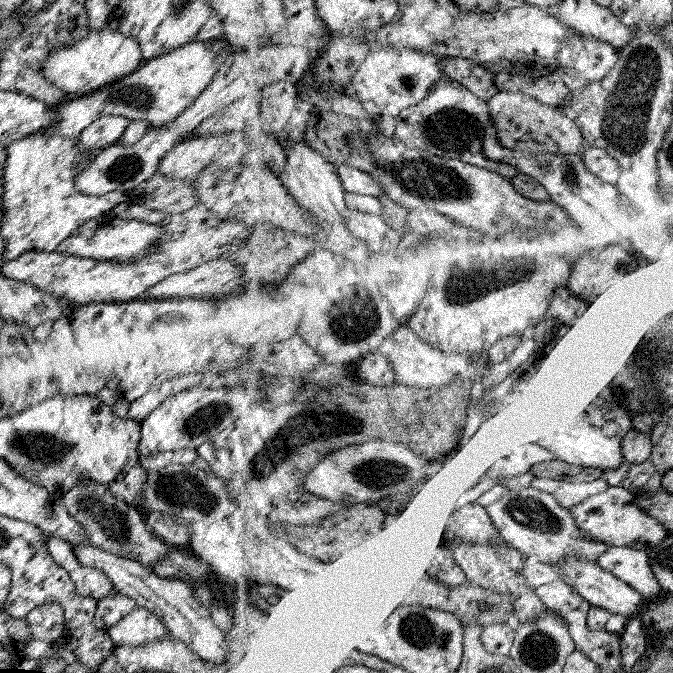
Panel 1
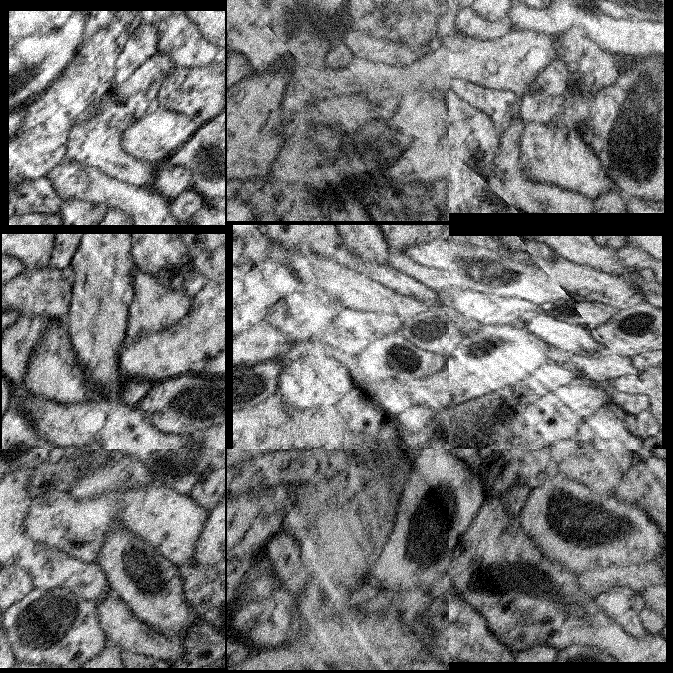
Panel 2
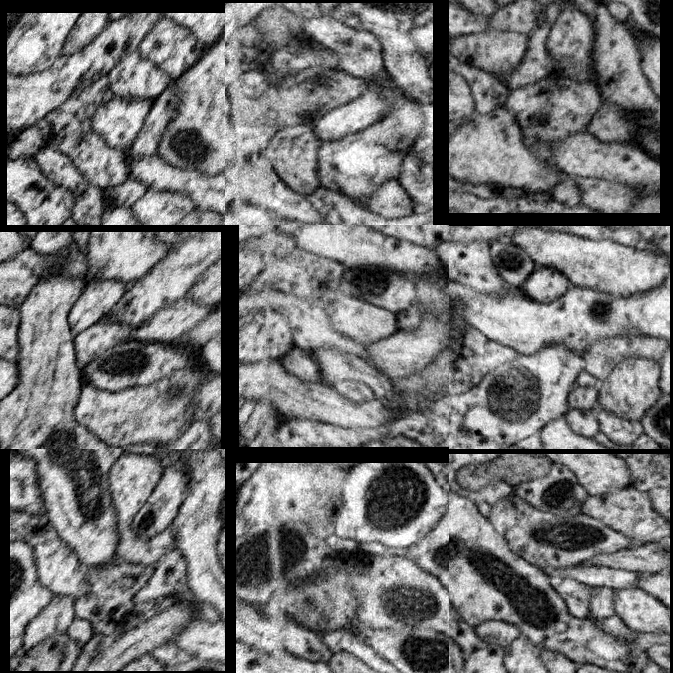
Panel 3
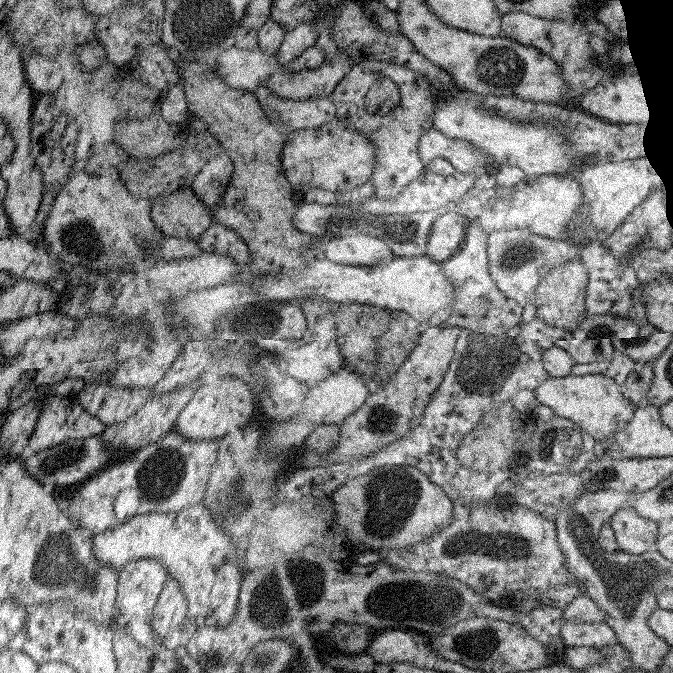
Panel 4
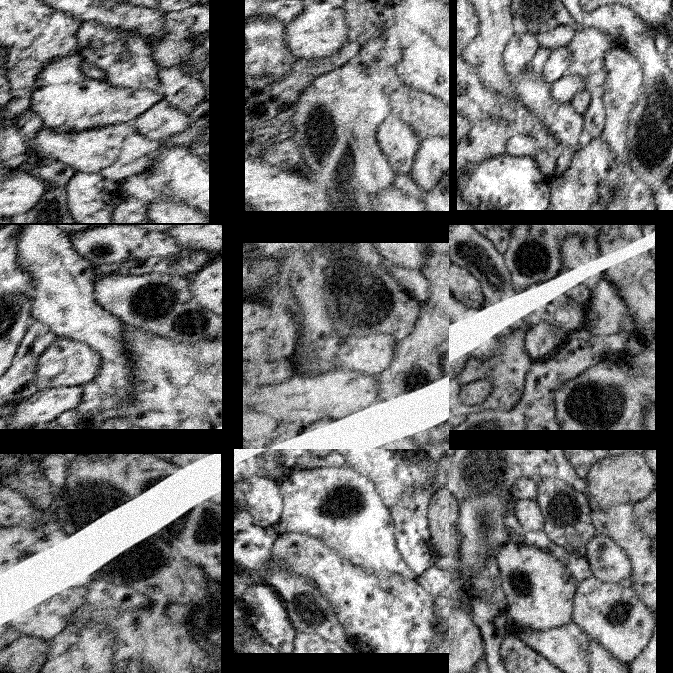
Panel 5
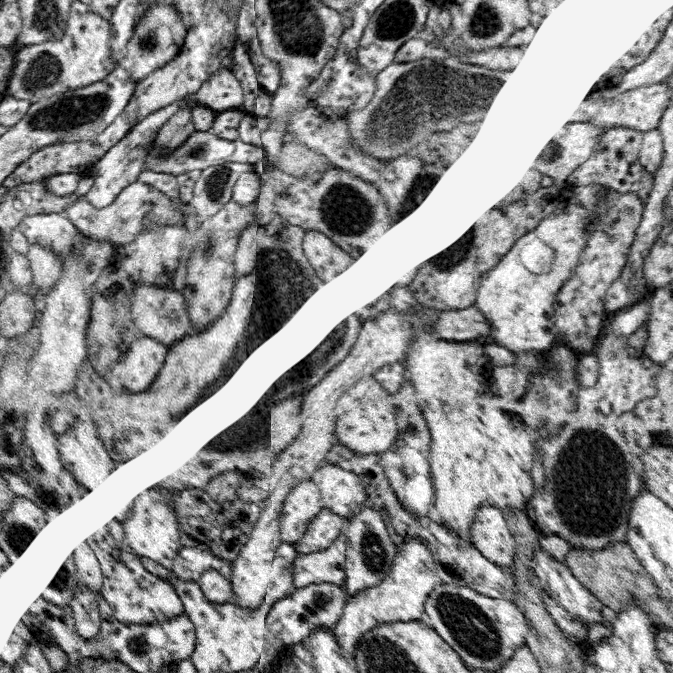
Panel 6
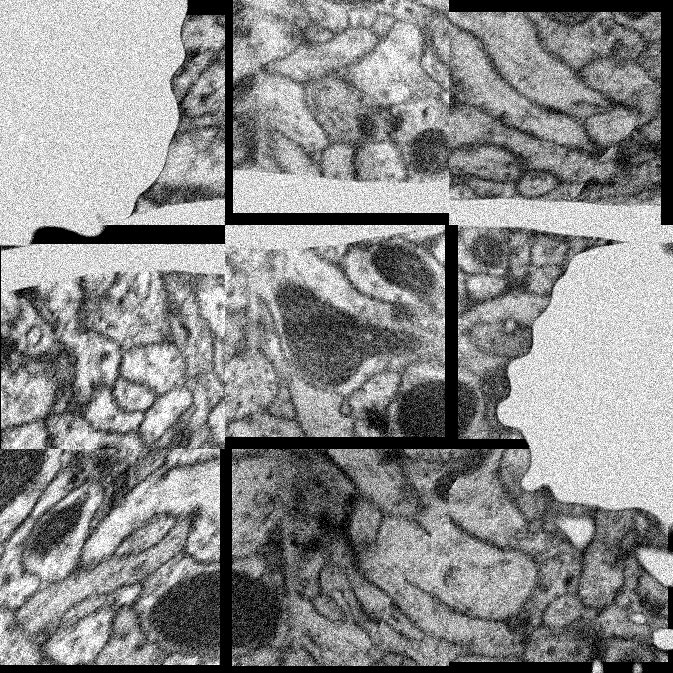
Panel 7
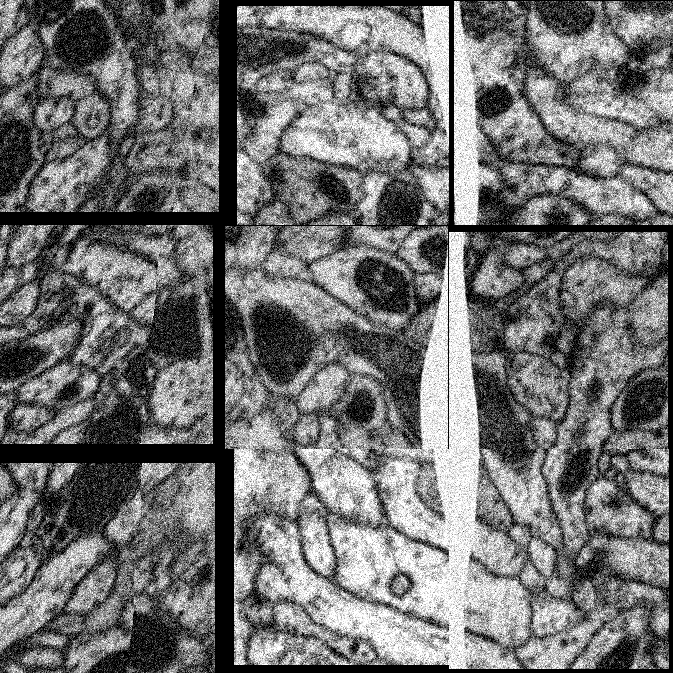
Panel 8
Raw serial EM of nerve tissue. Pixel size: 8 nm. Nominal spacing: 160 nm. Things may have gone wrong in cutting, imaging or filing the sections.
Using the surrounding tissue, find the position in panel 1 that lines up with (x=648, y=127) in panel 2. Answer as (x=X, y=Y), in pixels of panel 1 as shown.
(x=638, y=111)

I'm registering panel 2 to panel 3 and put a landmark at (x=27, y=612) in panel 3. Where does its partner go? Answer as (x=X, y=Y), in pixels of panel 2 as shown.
(x=79, y=646)

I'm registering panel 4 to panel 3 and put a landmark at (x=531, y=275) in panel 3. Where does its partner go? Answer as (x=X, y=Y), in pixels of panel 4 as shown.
(x=436, y=240)

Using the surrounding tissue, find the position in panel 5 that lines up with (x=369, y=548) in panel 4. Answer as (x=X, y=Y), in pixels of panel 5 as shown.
(x=297, y=522)

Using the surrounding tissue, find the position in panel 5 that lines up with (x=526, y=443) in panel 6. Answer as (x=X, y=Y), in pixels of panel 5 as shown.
(x=149, y=460)

